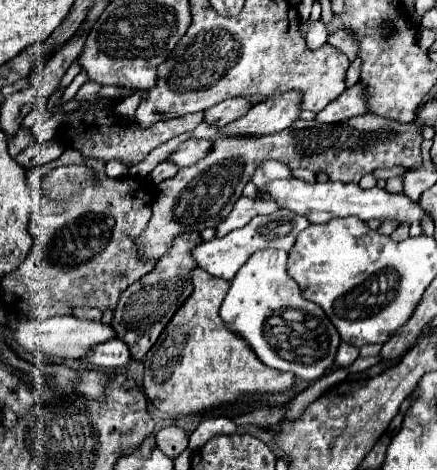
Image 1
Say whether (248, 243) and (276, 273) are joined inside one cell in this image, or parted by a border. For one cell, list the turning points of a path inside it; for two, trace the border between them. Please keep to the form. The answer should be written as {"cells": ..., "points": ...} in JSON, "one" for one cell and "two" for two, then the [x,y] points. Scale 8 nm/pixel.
{"cells":"two","points":[[230,282],[235,277],[236,272],[249,260],[253,253],[258,253],[268,248],[288,252]]}

